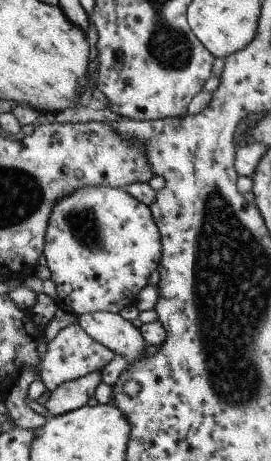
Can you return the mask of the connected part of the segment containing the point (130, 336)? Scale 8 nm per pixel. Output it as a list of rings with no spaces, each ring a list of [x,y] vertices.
[[[95,312],[75,316],[91,339],[108,347],[115,355],[126,358],[129,365],[142,359],[148,344],[139,329],[118,313]]]

